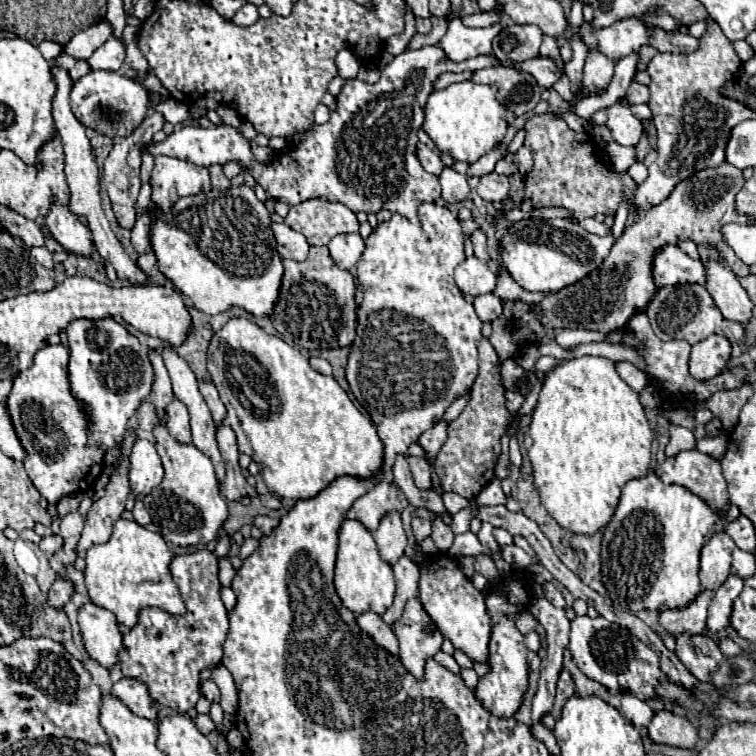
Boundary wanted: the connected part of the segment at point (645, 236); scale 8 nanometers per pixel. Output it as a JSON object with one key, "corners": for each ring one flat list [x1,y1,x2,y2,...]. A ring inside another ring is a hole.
{"corners":[[722,162,716,168,706,168,696,172,694,176,682,180,672,194,652,206,644,218,628,224,624,234,614,242,610,254,600,264,600,268,586,278,570,284,554,294,548,294,542,302,542,324,546,328,582,328,582,330,596,330,600,334,608,332,622,332,640,308,644,308,656,288,652,282,652,256,658,248,666,244,676,244,682,238,688,238,696,244,710,244,722,250,724,262,732,268,736,276,748,276,748,266,736,258,736,254,724,244,720,228,726,222,740,222,752,224,752,218,740,216,734,210,734,196,744,186,744,176,740,168,734,168,728,162]]}

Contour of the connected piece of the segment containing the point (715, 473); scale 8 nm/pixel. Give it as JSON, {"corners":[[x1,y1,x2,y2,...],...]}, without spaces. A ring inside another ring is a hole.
{"corners":[[688,450,680,452,656,470,666,484,682,484,702,500,706,500,714,510,728,510,728,486,722,476,720,460,710,454]]}

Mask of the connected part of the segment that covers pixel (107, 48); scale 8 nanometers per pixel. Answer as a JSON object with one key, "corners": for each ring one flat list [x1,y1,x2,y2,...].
{"corners":[[118,38,106,40,90,58,88,64,92,70,114,70,118,72,124,66,124,44]]}

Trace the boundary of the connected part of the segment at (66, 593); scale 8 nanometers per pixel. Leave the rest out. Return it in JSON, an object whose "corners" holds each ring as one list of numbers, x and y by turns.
{"corners":[[58,578,58,580,52,584,50,592,48,592,48,606,52,606,52,608,62,608,62,606,70,600,72,592,74,592,72,582,66,582,66,580]]}

